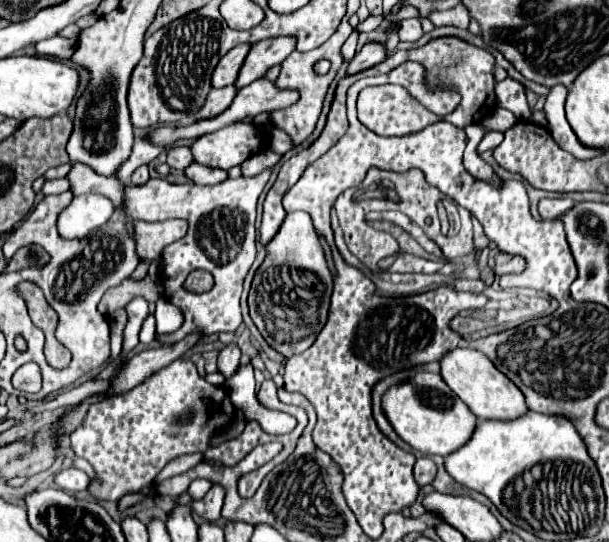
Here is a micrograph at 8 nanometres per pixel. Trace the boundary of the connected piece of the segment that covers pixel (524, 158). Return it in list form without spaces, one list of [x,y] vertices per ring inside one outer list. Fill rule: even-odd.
[[[516,122],[504,132],[504,142],[496,148],[496,162],[512,172],[526,178],[534,188],[548,192],[584,192],[590,190],[590,160],[578,160],[562,150],[550,132],[532,122]]]

